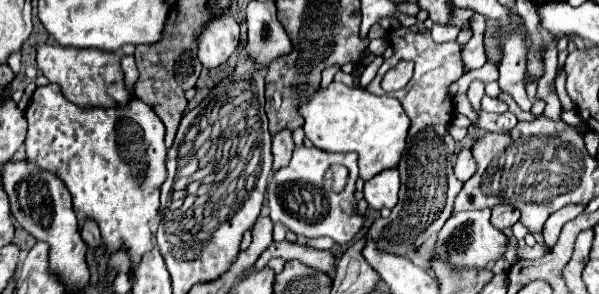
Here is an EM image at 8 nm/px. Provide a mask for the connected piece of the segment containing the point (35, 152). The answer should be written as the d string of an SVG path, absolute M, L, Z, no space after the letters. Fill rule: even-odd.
M47 84L43 88L35 88L27 108L25 118L29 122L25 152L27 162L55 172L57 178L67 186L73 196L73 210L83 212L87 220L95 220L101 228L101 238L105 244L105 254L113 256L123 250L131 258L131 272L139 266L139 258L145 252L151 252L153 234L149 222L157 216L159 210L159 188L167 176L165 170L165 154L167 148L163 144L165 126L159 116L135 96L125 106L115 108L79 108L63 98L57 84Z

